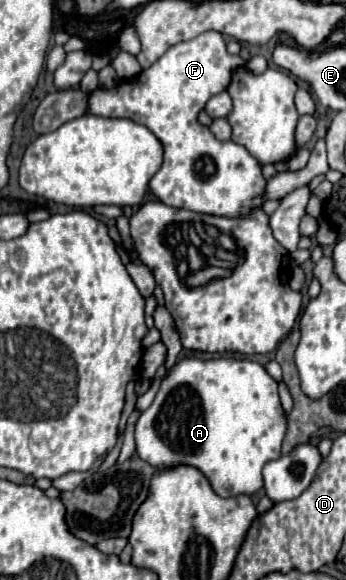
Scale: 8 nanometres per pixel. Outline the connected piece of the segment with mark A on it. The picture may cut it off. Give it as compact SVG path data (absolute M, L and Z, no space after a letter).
M185 358L175 364L171 374L161 380L161 388L153 404L139 416L135 424L135 446L141 460L159 470L175 466L193 466L211 482L213 490L223 496L255 494L263 488L261 470L269 460L281 456L281 442L287 432L287 414L277 394L277 380L253 360L235 358Z

